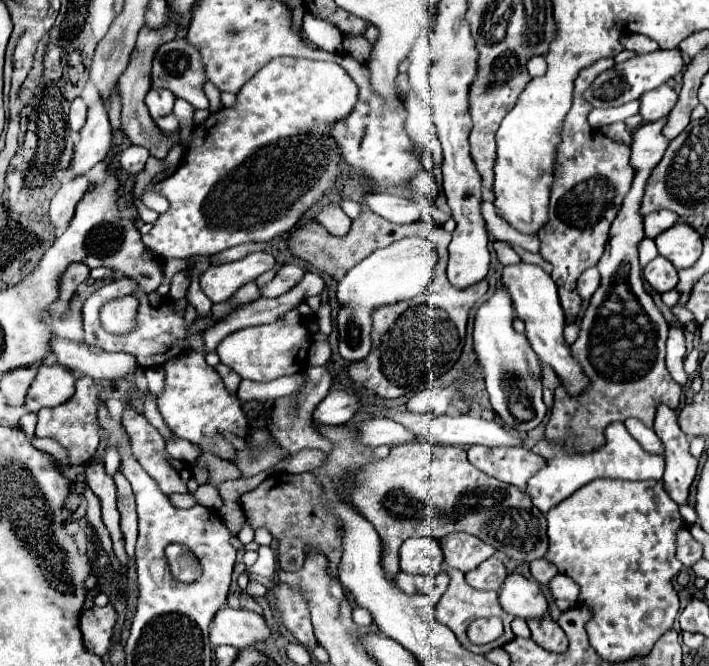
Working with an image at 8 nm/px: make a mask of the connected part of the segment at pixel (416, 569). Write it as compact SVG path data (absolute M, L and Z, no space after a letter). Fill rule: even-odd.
M412 537L406 539L400 549L400 569L406 573L418 573L432 579L440 573L444 555L438 539L434 537Z

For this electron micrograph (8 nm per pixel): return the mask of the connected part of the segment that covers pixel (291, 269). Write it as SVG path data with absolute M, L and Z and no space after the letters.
M294 263L284 265L284 267L276 273L276 277L274 277L268 285L264 285L264 287L260 289L260 297L284 295L286 291L290 291L290 289L296 285L296 281L302 279L304 273L306 273L306 269L302 269L300 265L294 265Z

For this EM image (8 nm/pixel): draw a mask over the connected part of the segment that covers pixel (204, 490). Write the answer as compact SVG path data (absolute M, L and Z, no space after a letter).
M200 485L194 493L192 493L200 505L212 509L212 511L218 511L222 507L222 499L218 495L218 489L214 485Z

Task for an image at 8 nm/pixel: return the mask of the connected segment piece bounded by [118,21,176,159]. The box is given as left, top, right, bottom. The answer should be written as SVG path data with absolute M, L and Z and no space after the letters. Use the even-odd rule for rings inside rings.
M168 21L168 25L158 29L158 31L152 31L152 29L144 27L138 35L134 53L130 57L130 65L126 67L126 71L118 79L118 87L120 87L120 93L122 93L122 127L124 127L124 133L134 145L142 145L142 147L148 149L151 156L158 157L158 159L164 159L168 155L168 151L174 147L174 141L172 141L172 135L168 135L168 133L164 133L156 127L156 123L152 121L152 117L148 113L148 107L144 105L144 97L146 97L150 85L152 85L150 71L152 71L154 53L162 43L168 43L174 37L176 37L176 21Z

